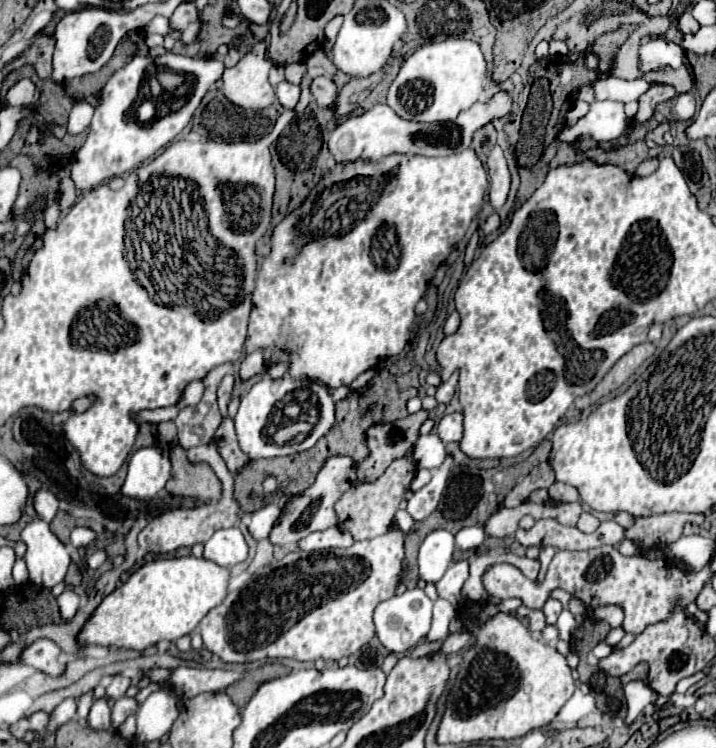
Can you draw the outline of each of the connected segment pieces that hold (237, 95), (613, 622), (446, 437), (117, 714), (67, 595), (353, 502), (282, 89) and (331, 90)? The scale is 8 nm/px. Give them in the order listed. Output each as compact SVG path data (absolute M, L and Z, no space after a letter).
M258 42L250 54L224 72L224 96L240 108L266 108L276 100L268 82L272 62L264 58L264 48L264 42Z
M600 606L598 610L592 610L592 616L598 620L606 620L610 628L618 628L622 622L622 608L620 606Z
M454 412L454 414L442 416L442 420L438 424L438 436L444 444L458 442L462 438L462 414Z
M120 698L118 702L112 704L112 728L118 728L130 714L136 714L138 710L138 702L136 698Z
M66 590L60 598L58 598L58 606L60 606L60 614L62 614L62 620L70 620L74 618L76 610L78 610L78 604L80 604L80 596L72 590Z
M412 448L408 450L406 456L394 460L386 472L376 480L376 482L360 482L354 484L340 502L336 504L336 516L338 516L338 528L346 530L354 536L354 540L366 540L372 536L380 536L388 532L394 526L394 514L398 510L398 504L404 498L404 492L408 490L414 474L416 474L416 464L412 460Z
M284 80L282 84L278 84L276 94L278 94L278 102L280 102L284 108L294 108L296 102L298 102L298 98L300 98L300 86L288 84L288 82Z
M316 76L312 82L312 94L318 102L320 108L324 110L334 110L336 108L336 98L338 98L338 86L330 76Z

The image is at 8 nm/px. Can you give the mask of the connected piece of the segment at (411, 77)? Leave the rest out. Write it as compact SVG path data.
M450 38L418 48L394 78L386 104L404 120L450 122L464 108L470 108L486 82L486 60L472 40Z

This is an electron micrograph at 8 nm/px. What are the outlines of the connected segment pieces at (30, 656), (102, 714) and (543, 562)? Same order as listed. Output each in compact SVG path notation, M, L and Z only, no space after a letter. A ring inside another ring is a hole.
M36 640L22 652L22 664L30 664L36 670L46 670L46 664L64 664L58 660L60 648L56 644L48 644L46 640Z
M96 700L86 718L92 730L107 730L111 726L111 708L107 700Z
M542 548L540 550L540 572L536 580L537 582L541 582L544 579L548 564L550 564L550 558L554 556L554 552L556 552L554 548Z

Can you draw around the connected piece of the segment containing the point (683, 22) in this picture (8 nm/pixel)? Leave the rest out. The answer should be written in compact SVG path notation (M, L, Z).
M684 12L684 14L678 18L678 28L680 28L682 34L692 34L692 32L696 32L696 30L700 28L700 24L692 18L692 14Z

